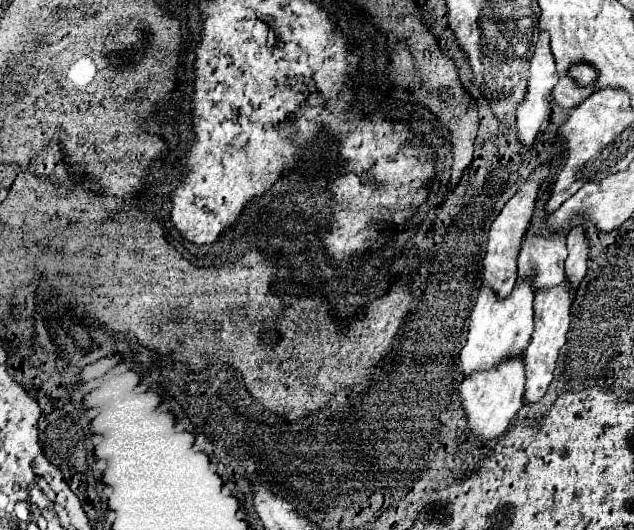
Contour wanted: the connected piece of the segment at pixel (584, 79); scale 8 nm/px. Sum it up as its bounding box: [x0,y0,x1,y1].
[568,64,598,86]

